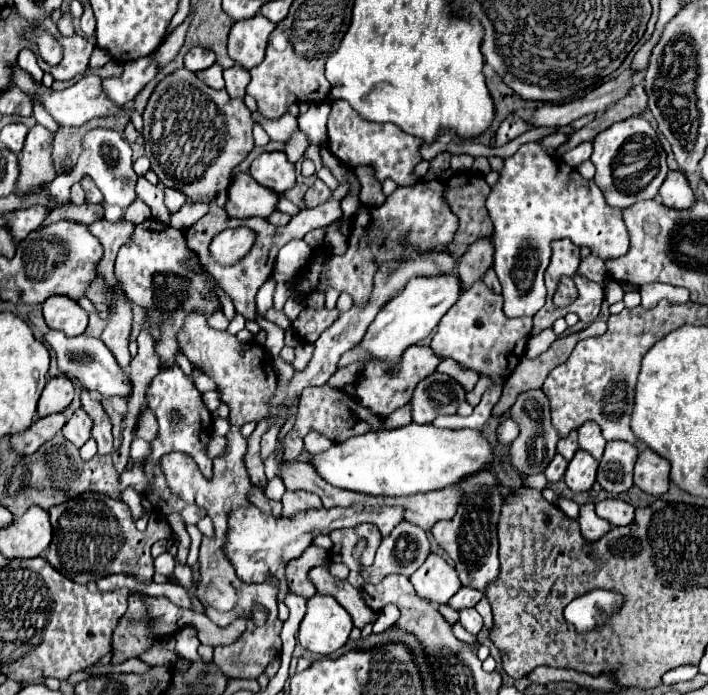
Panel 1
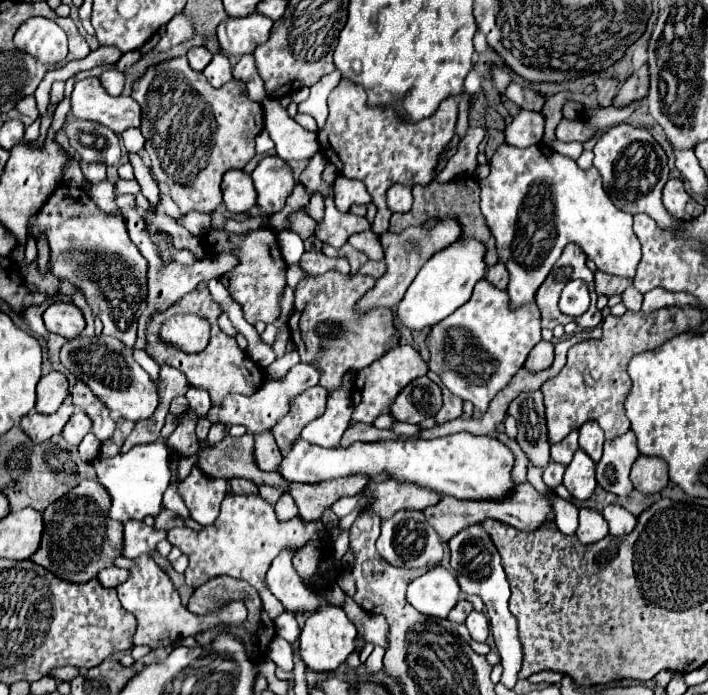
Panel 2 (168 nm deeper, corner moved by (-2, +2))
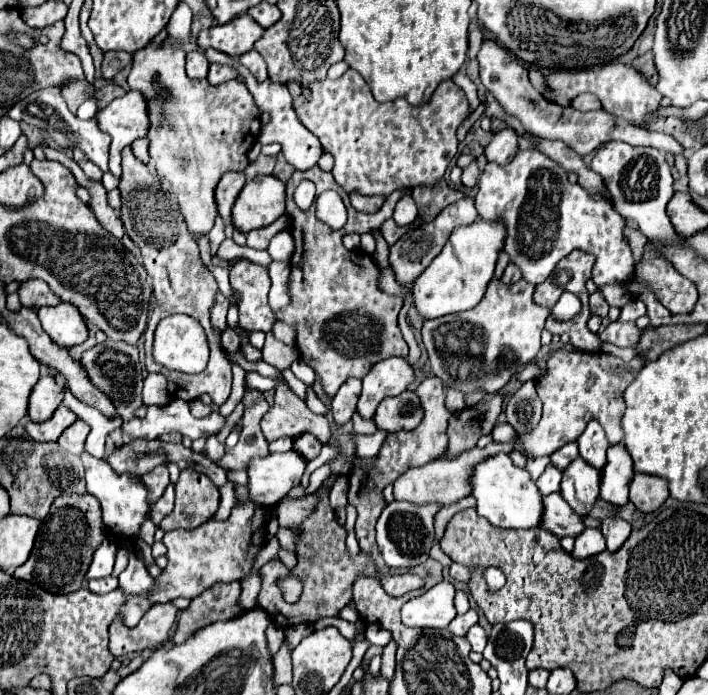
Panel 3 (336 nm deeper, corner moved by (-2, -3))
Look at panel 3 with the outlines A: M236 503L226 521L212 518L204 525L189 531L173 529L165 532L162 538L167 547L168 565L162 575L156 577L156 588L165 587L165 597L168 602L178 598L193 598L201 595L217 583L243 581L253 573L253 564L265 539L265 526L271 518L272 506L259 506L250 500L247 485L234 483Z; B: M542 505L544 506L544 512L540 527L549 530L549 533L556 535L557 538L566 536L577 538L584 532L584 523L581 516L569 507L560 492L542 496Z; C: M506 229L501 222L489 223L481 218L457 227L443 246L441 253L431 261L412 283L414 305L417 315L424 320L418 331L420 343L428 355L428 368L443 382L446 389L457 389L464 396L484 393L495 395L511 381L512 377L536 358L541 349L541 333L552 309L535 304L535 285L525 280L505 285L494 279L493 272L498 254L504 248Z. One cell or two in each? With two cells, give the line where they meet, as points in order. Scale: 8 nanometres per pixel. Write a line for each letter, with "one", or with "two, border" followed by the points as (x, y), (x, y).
A: one
B: one
C: two, border (492, 277), (486, 286), (484, 295), (472, 307), (467, 310), (424, 320)

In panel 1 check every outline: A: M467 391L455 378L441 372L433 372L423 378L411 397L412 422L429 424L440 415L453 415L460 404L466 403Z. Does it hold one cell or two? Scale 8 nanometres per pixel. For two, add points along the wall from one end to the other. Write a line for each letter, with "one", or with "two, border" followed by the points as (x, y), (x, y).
A: one

